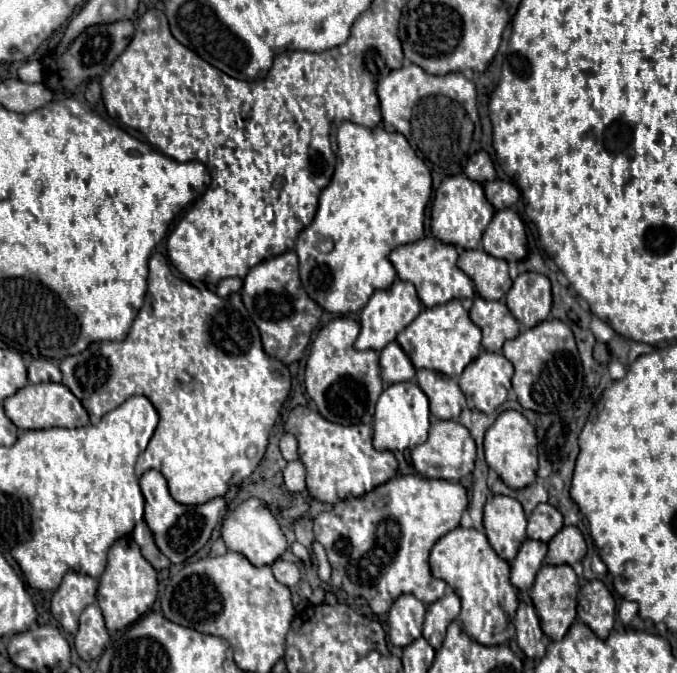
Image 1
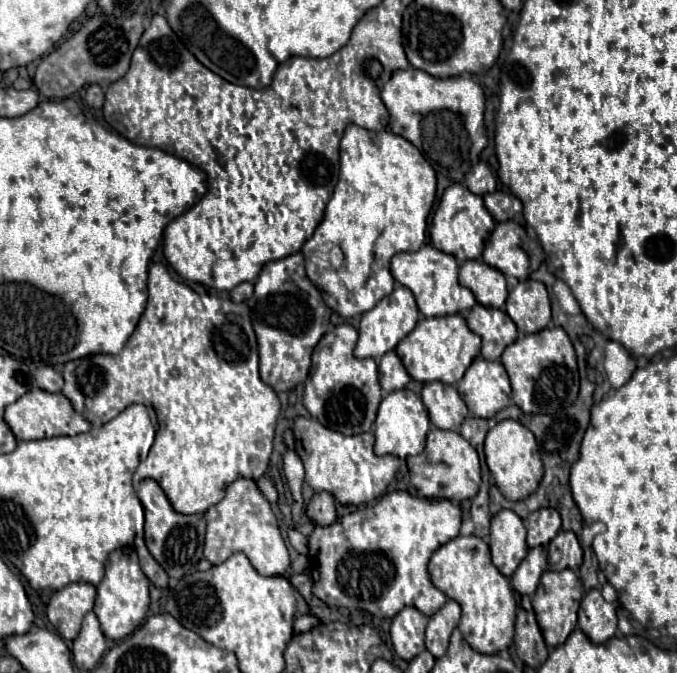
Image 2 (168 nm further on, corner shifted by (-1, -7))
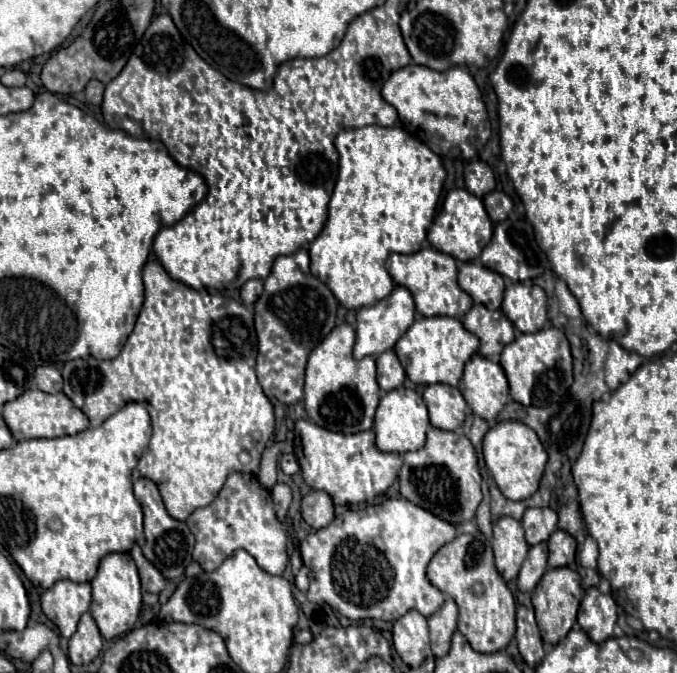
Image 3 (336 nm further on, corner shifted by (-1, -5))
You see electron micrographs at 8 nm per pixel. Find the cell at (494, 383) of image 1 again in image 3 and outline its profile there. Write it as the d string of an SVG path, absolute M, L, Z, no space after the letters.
M478 353L466 363L458 389L472 407L474 415L486 421L494 421L502 407L510 401L504 369Z

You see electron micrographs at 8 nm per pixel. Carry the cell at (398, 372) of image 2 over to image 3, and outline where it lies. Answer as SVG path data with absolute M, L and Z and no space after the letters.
M392 349L376 357L376 369L378 369L378 385L382 391L392 391L400 387L406 379L406 373Z

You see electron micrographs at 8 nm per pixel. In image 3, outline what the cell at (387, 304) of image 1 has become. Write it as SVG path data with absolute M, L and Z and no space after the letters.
M394 287L394 291L370 305L370 307L362 307L356 313L356 345L354 345L354 359L362 359L362 357L376 357L382 355L386 349L392 349L396 345L396 341L406 333L406 329L410 327L410 323L414 321L414 301L410 291L406 291L406 287Z

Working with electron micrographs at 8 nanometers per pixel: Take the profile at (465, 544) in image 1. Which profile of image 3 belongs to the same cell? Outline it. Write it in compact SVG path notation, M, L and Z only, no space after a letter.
M462 533L444 545L428 565L428 581L458 603L458 631L466 635L474 651L494 653L510 643L516 633L516 601L504 579L498 575L490 541L482 533Z

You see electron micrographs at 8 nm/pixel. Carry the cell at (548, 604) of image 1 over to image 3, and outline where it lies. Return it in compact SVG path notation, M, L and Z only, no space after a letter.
M558 567L548 569L536 589L532 591L532 605L536 611L538 627L542 633L542 641L546 647L556 645L560 639L566 637L566 633L572 629L577 619L578 605L582 599L582 587L580 587L580 575L572 571L570 567Z

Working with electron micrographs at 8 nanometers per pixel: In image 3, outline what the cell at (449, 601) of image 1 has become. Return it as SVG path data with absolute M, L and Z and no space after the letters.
M446 597L446 603L438 613L428 617L428 627L430 627L430 645L432 653L436 657L442 657L450 649L450 639L452 633L456 631L456 619L458 619L458 607L454 599Z

